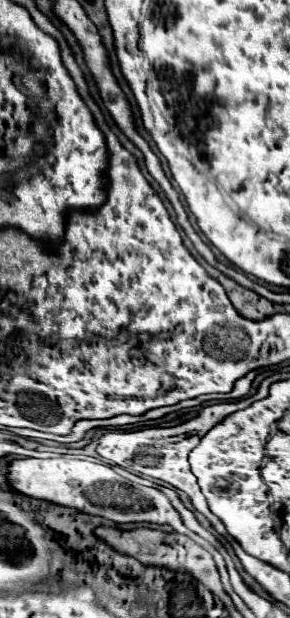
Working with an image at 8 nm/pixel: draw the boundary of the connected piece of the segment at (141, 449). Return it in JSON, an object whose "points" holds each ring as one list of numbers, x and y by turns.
{"points":[[251,399,207,405,207,407,203,407,203,411,197,417,193,417,181,425,175,425,175,427,145,427,141,431,107,431,99,439,97,453,99,453,99,457,107,459,111,465,125,467,131,473,139,473,145,479,151,479,151,483,155,483,155,487,160,490,161,487,175,487,177,490,185,491,191,497,195,509,203,511,203,507,209,507,209,505,197,485,195,475,191,473,187,455,213,425,217,425,223,417,227,417,239,409,245,409,249,403,251,403]]}

